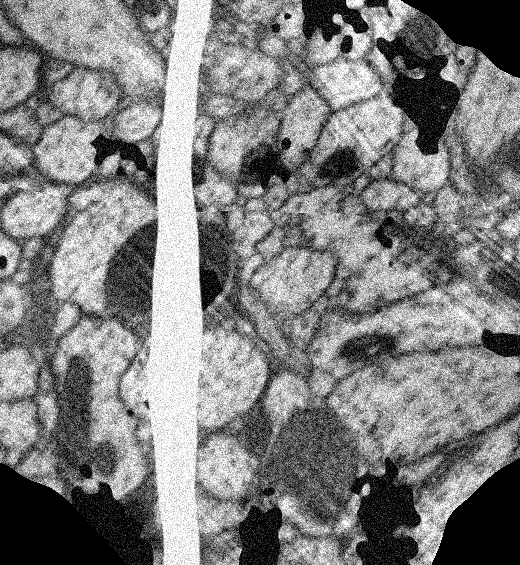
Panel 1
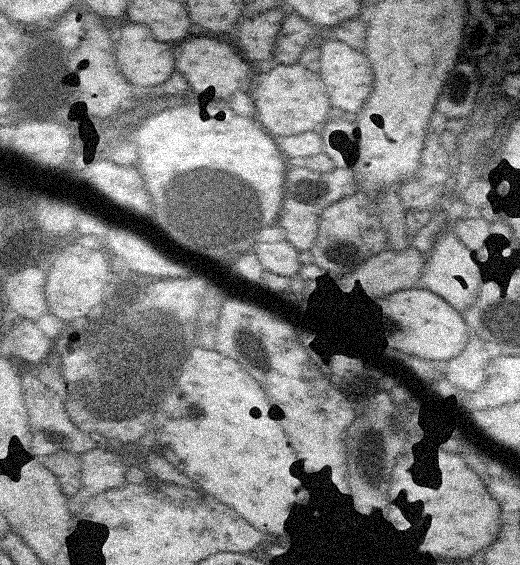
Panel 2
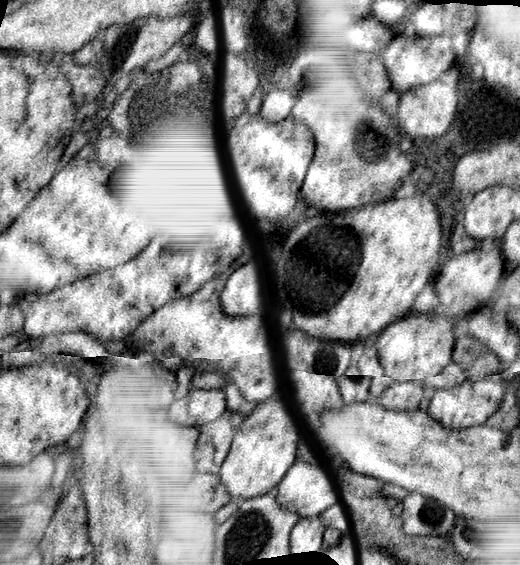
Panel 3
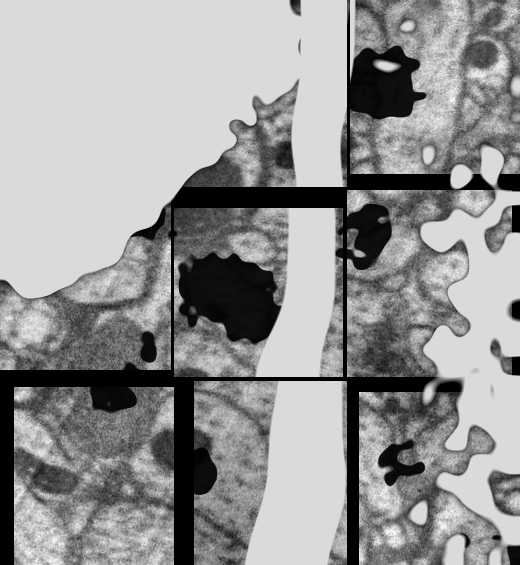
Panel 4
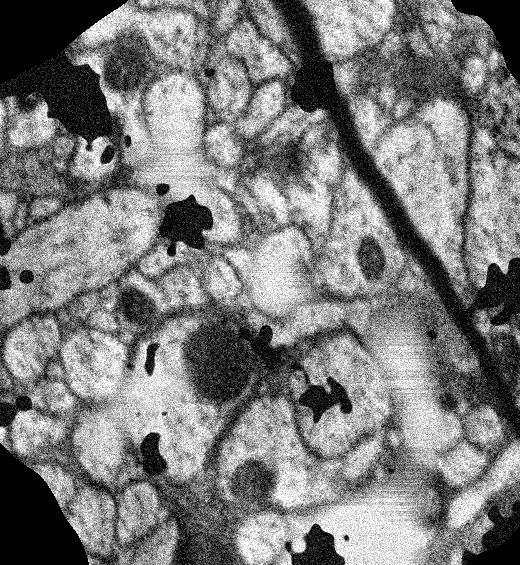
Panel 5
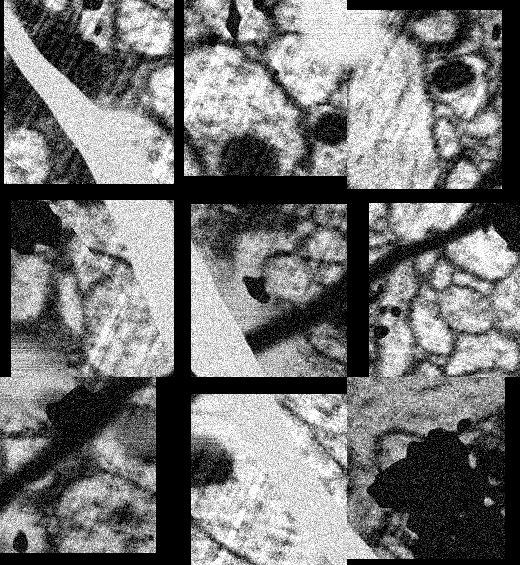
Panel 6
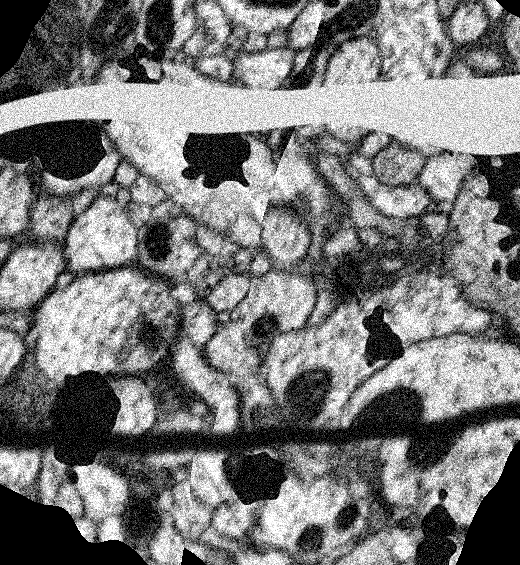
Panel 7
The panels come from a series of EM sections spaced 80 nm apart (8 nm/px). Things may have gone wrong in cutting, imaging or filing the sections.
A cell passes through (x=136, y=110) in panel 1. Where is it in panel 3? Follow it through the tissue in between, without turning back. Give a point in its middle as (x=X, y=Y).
(x=403, y=397)

